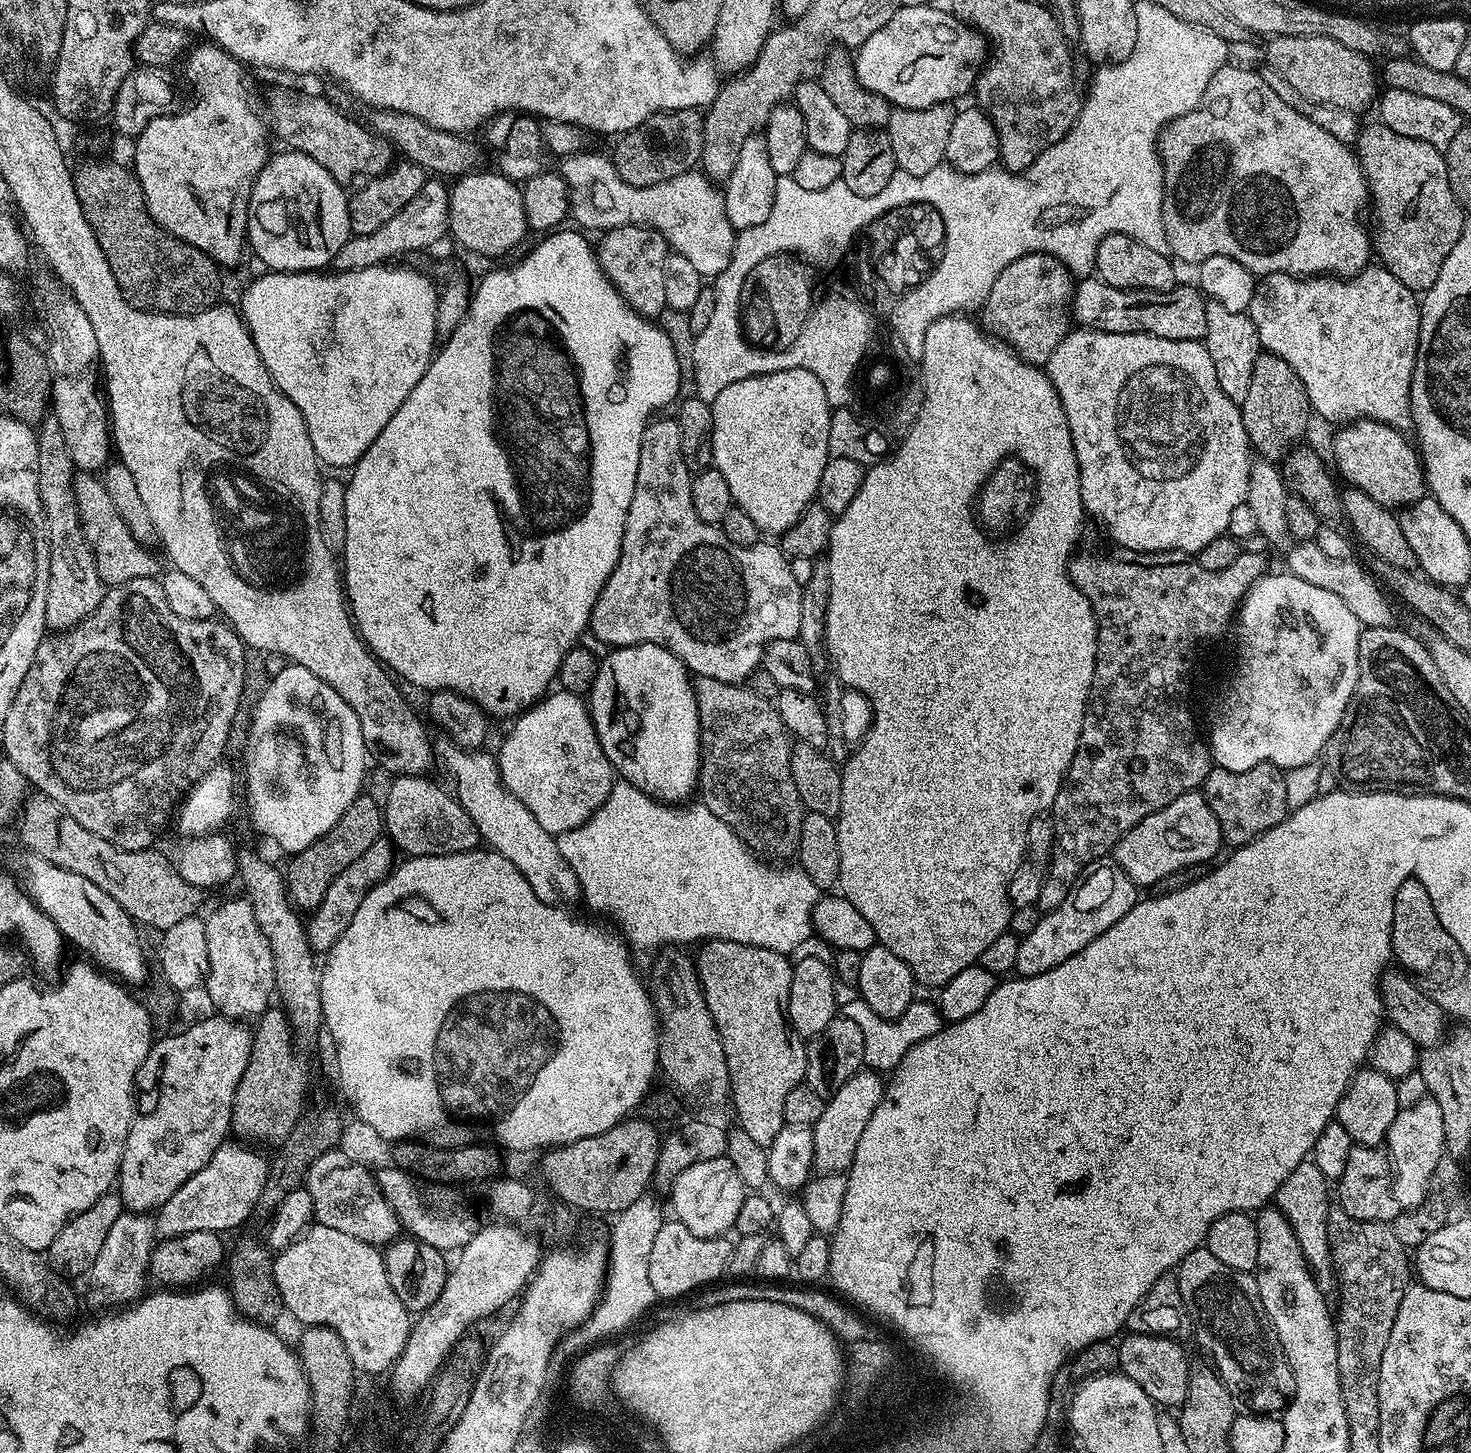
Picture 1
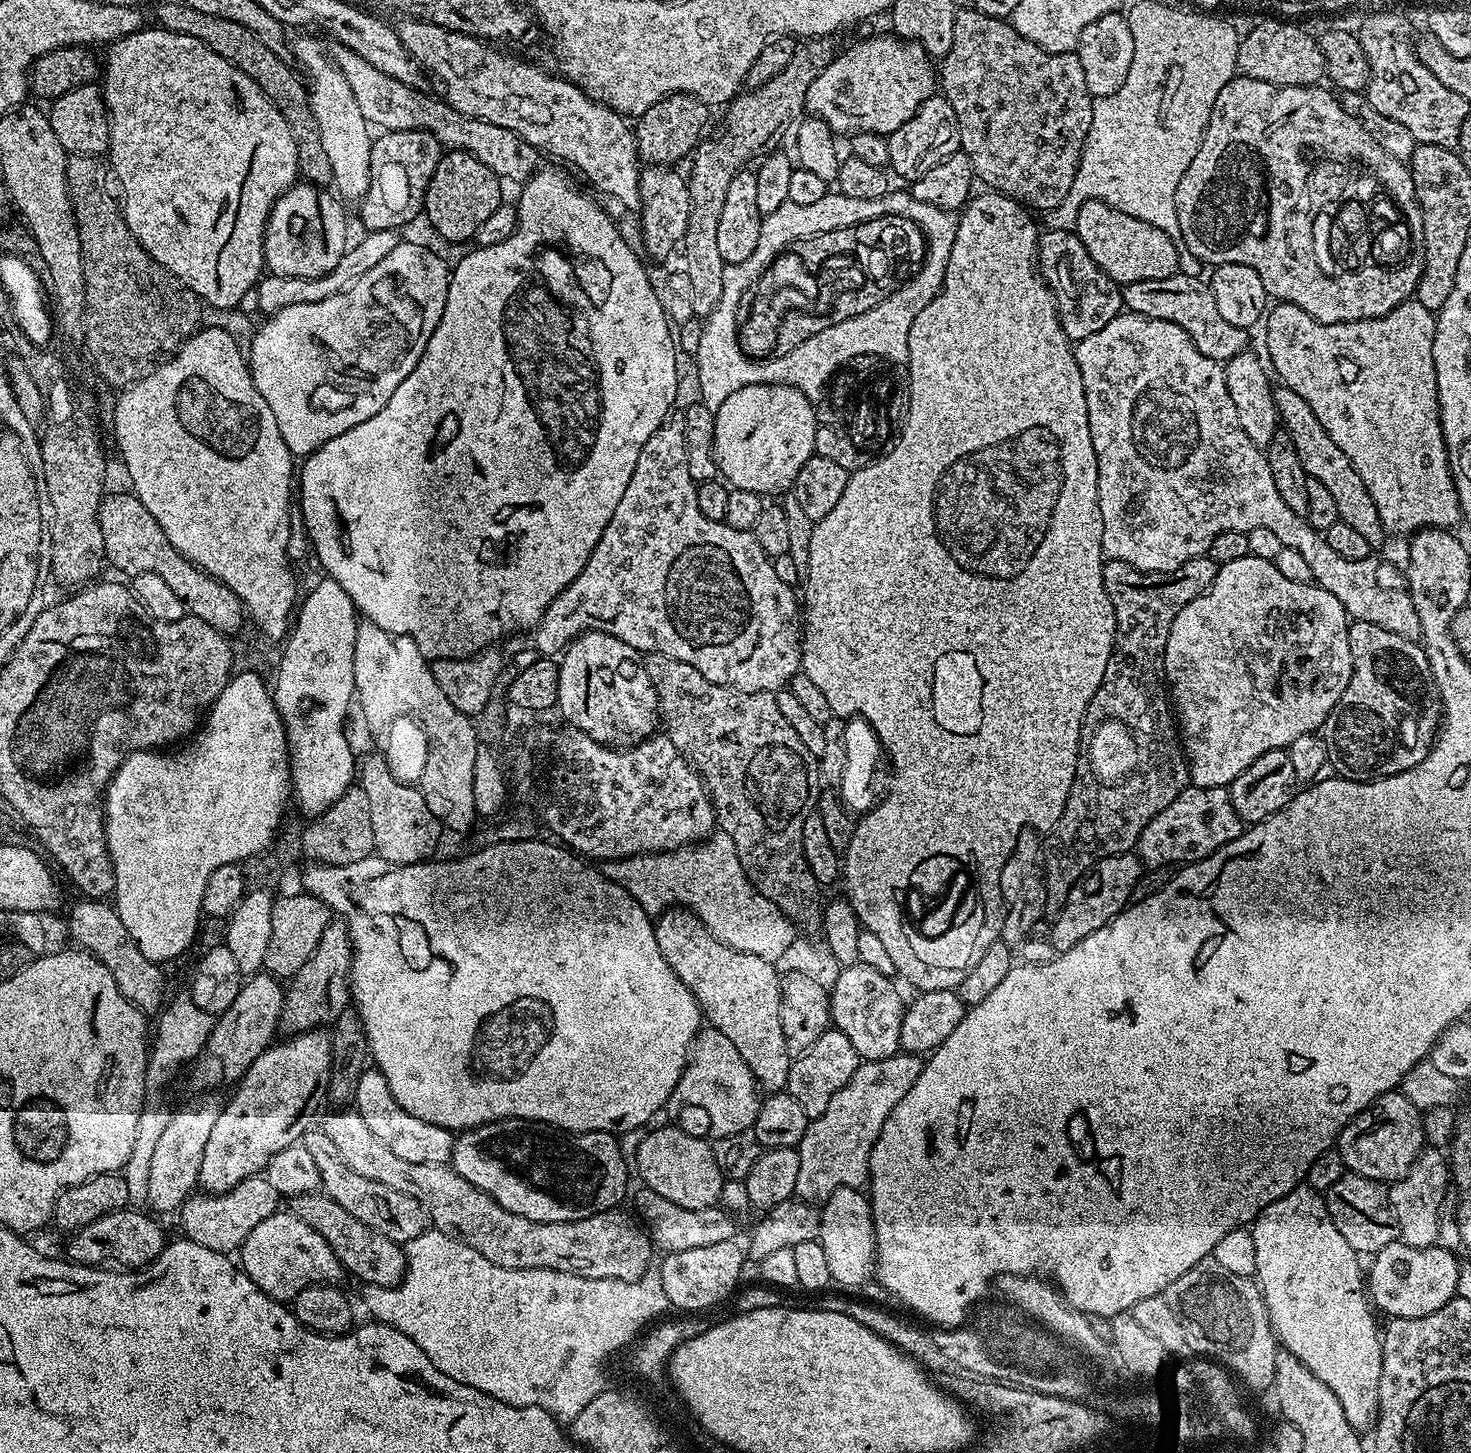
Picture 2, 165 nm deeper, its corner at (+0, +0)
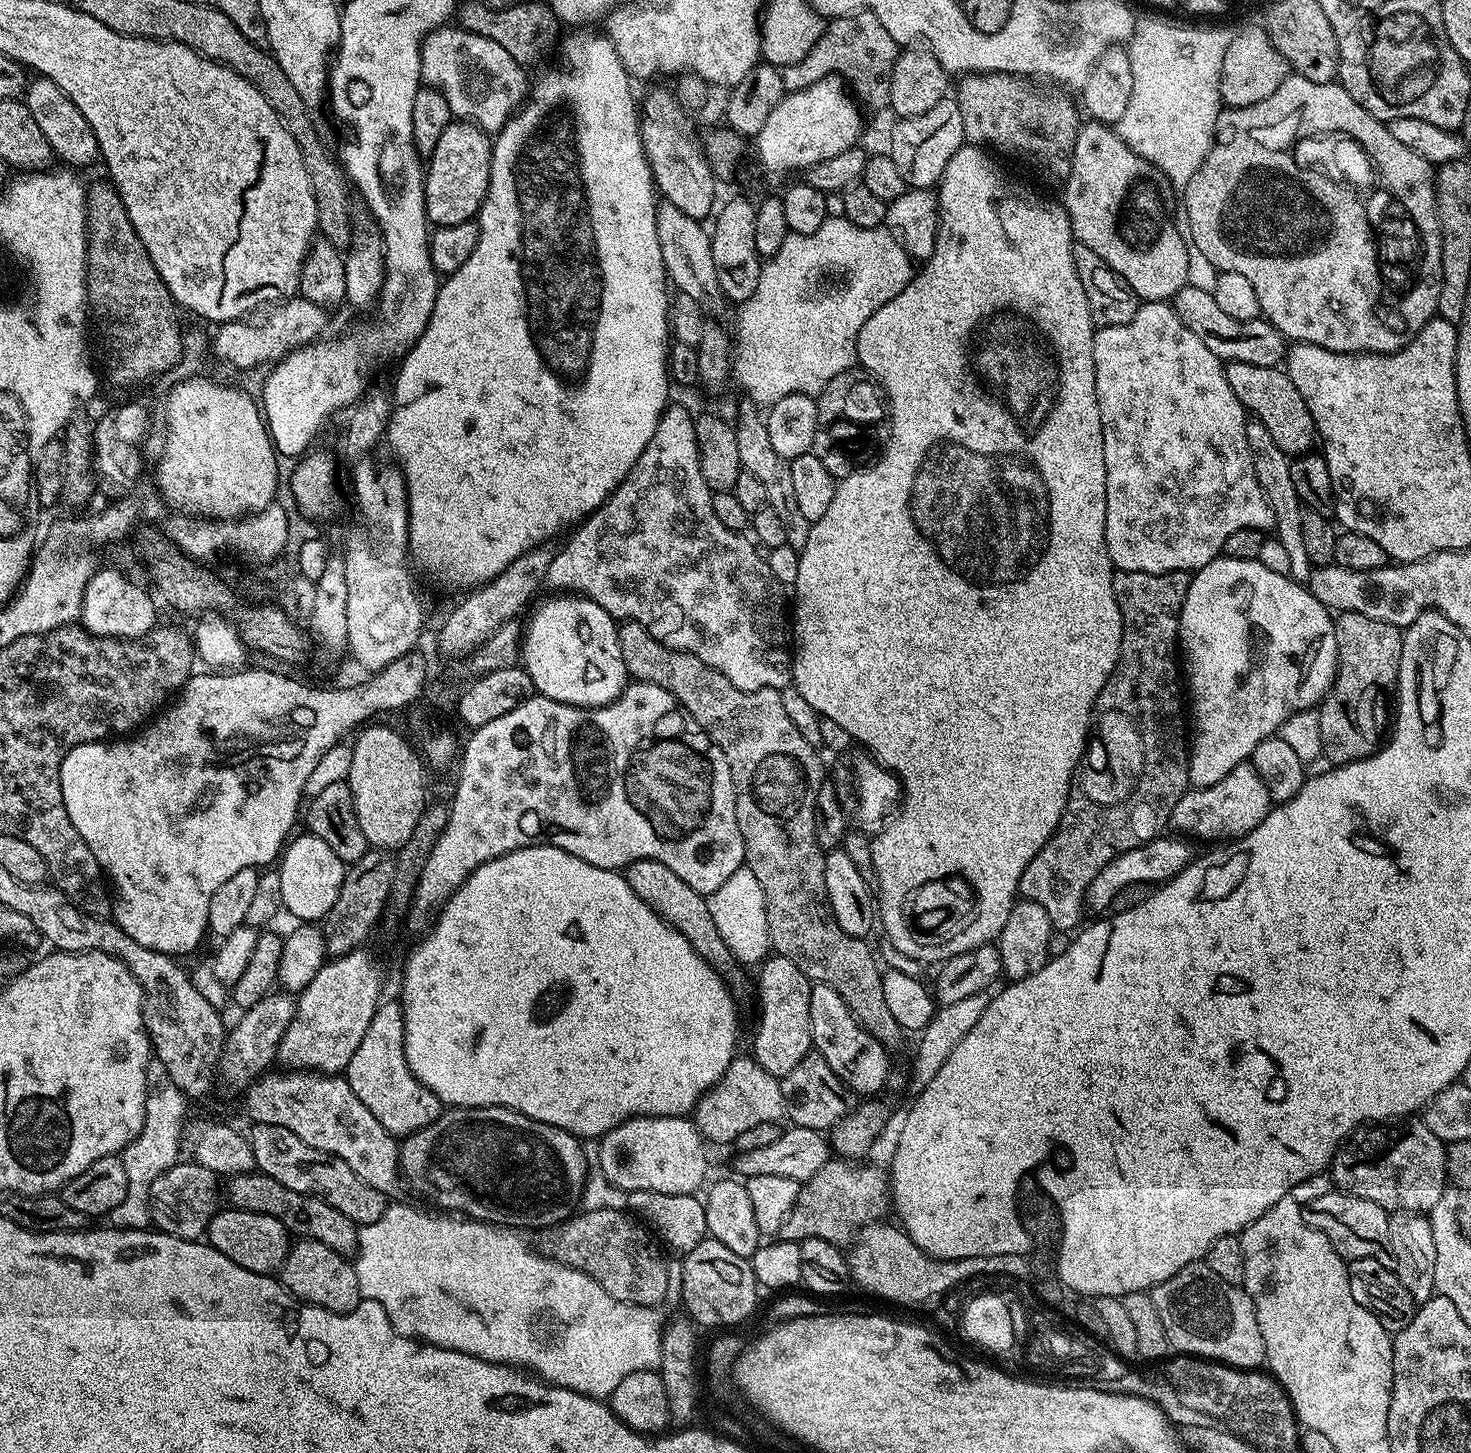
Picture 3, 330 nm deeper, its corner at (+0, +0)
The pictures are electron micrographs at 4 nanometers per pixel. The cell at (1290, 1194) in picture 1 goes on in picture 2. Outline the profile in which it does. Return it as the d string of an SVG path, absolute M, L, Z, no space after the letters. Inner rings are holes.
M1298 1186L1282 1198L1270 1202L1266 1210L1256 1215L1250 1225L1254 1238L1254 1251L1258 1266L1255 1281L1260 1286L1260 1296L1268 1312L1268 1322L1283 1351L1304 1363L1316 1377L1342 1402L1342 1410L1357 1430L1371 1429L1376 1423L1378 1409L1378 1386L1382 1374L1382 1332L1372 1318L1373 1309L1366 1297L1362 1277L1361 1257L1342 1238L1334 1218L1330 1218L1328 1201L1319 1192L1307 1186Z

